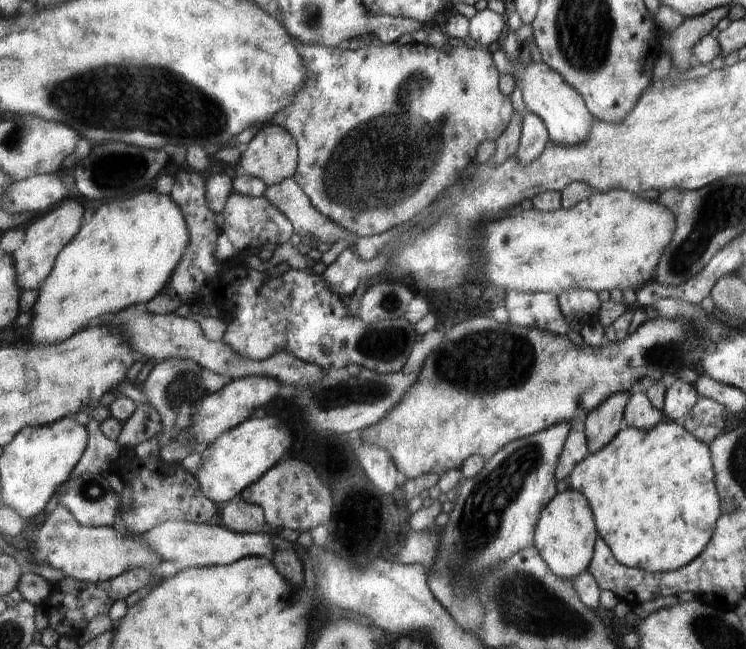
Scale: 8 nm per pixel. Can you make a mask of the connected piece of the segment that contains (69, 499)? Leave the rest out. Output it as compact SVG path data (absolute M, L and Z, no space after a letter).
M82 474L66 480L62 488L58 488L58 507L64 506L73 514L82 525L89 526L113 526L121 511L120 494L115 494L110 488L106 477L99 474Z

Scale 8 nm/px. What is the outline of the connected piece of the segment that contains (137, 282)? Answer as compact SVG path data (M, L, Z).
M155 190L142 192L128 200L112 200L102 204L94 214L94 218L80 228L80 232L65 247L54 262L54 267L46 281L40 287L38 299L31 312L34 314L28 346L42 344L59 344L75 336L80 328L84 328L90 320L106 314L120 312L130 304L150 302L166 284L168 274L176 264L181 264L186 251L191 247L191 229L184 210L169 195Z

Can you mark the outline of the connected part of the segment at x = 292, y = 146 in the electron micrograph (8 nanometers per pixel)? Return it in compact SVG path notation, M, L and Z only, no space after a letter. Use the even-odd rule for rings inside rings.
M269 122L261 127L246 146L242 147L239 162L246 174L262 180L266 187L282 183L282 180L293 178L297 173L300 163L300 158L297 156L297 142L284 128Z

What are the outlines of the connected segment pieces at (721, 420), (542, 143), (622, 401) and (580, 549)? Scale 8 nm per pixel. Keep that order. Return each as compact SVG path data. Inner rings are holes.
M700 397L697 406L691 411L681 424L693 434L697 440L704 441L706 445L721 434L726 428L726 419L729 412L714 400Z
M526 112L522 119L521 138L516 154L518 160L522 160L522 164L536 160L536 156L544 150L550 140L542 118L532 112Z
M618 392L583 418L589 452L604 448L624 428L623 413L630 396L629 392Z
M569 486L564 492L558 493L541 513L540 522L537 524L537 539L533 546L557 576L573 580L580 572L589 570L599 538L588 498Z

